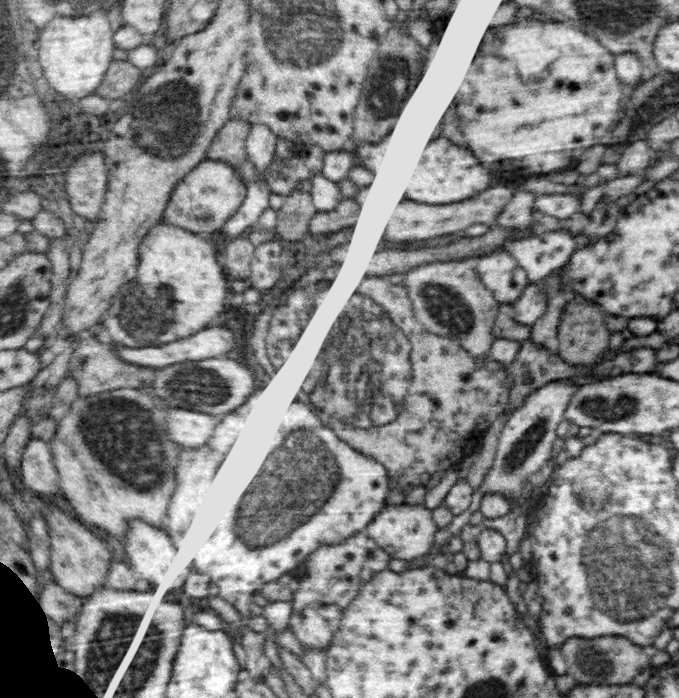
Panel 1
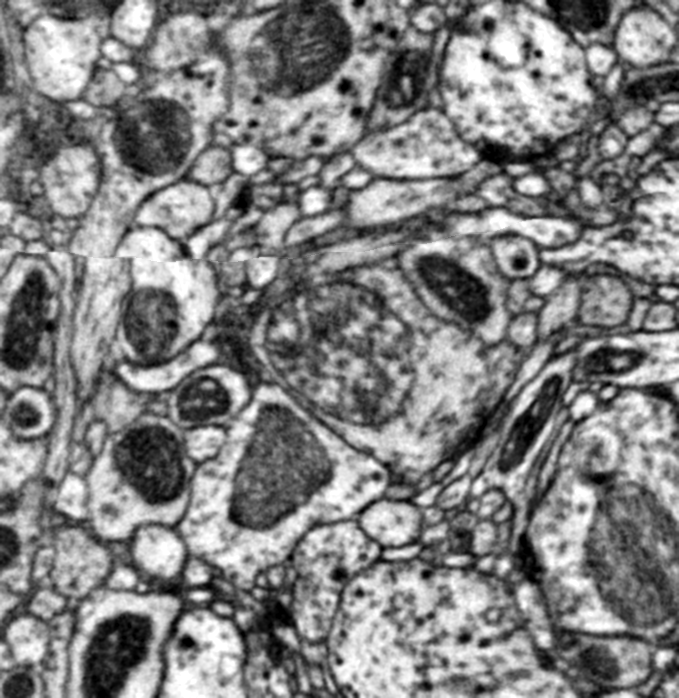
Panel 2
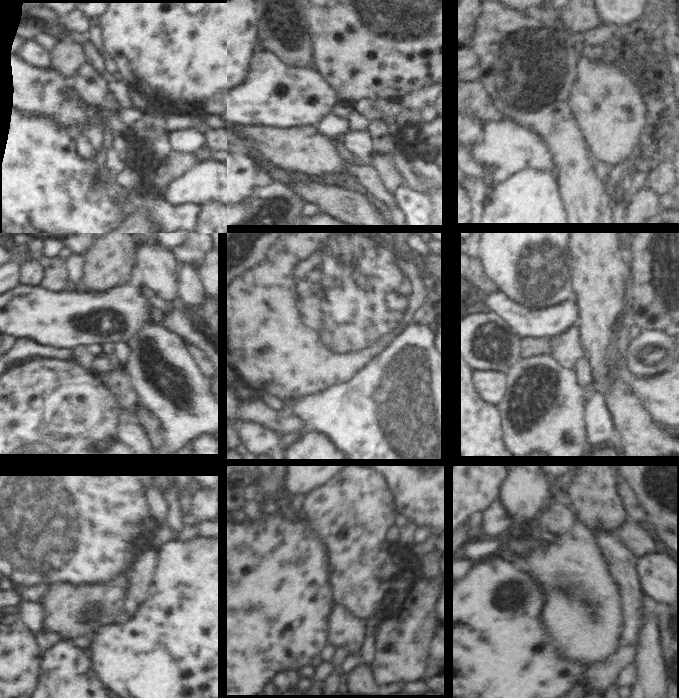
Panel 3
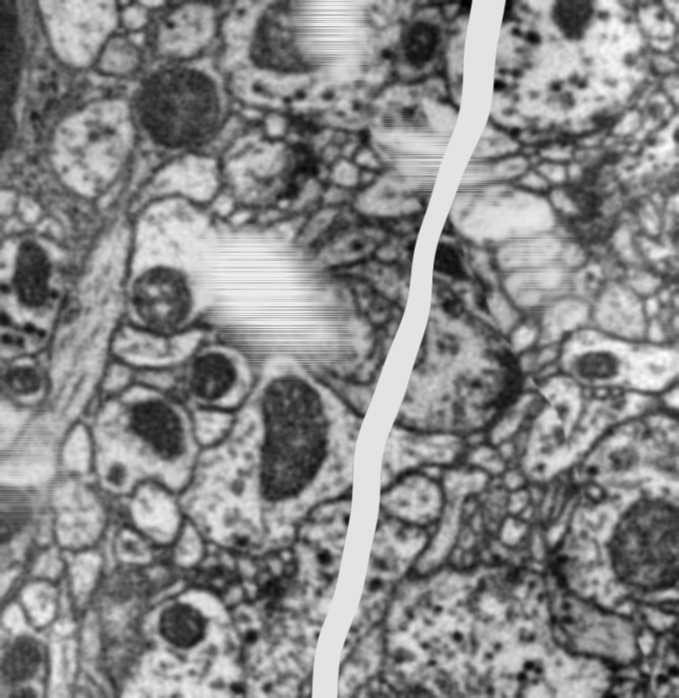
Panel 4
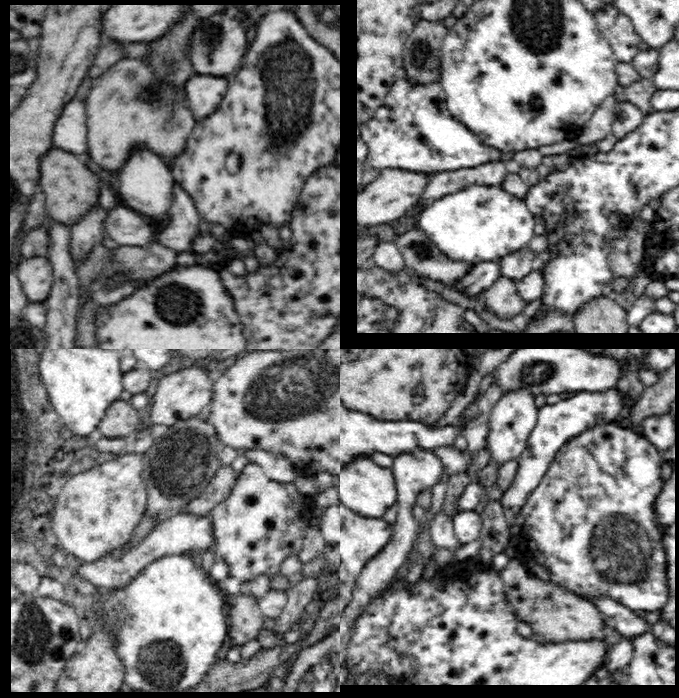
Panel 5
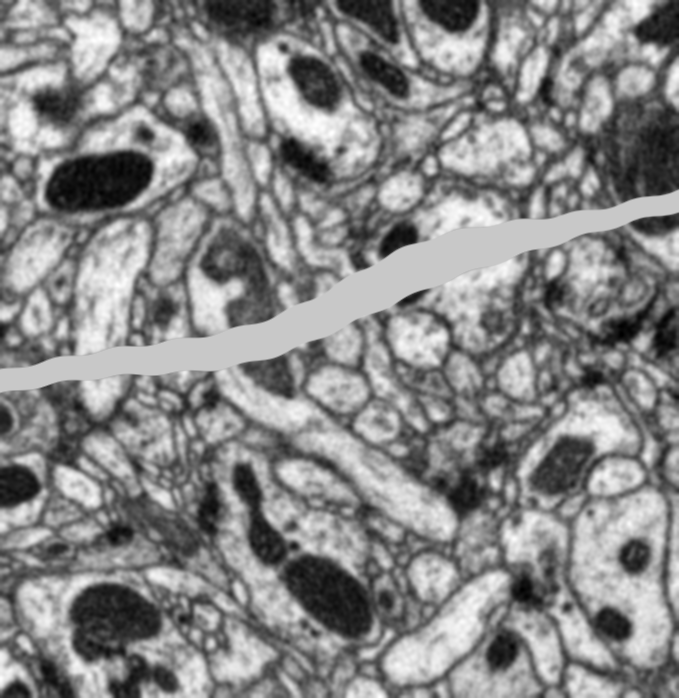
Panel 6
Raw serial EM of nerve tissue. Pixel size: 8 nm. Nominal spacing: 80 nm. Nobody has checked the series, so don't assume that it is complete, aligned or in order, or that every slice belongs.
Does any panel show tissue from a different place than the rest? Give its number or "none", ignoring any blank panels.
6

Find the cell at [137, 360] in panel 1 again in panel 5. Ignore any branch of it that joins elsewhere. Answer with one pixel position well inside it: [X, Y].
[131, 21]

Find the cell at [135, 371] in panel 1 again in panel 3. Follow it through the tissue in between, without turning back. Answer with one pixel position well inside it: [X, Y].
[566, 349]

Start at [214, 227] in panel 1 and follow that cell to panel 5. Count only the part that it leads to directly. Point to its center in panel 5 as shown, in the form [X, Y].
[185, 535]

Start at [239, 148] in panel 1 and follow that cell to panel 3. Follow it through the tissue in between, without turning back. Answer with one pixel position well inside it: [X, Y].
[471, 94]

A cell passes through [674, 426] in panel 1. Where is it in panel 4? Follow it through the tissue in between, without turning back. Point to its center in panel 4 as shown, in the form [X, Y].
[598, 361]

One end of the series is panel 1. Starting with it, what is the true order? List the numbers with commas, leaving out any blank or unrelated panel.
1, 2, 3, 4, 5

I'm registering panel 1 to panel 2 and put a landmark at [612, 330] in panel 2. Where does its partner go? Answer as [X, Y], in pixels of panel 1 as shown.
[592, 370]

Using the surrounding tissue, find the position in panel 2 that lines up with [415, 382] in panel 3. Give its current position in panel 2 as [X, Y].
[275, 435]

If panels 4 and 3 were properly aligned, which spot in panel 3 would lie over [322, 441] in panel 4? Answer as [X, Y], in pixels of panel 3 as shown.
[380, 401]

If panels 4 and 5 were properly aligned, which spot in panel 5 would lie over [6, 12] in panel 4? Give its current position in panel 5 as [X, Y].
[15, 384]

